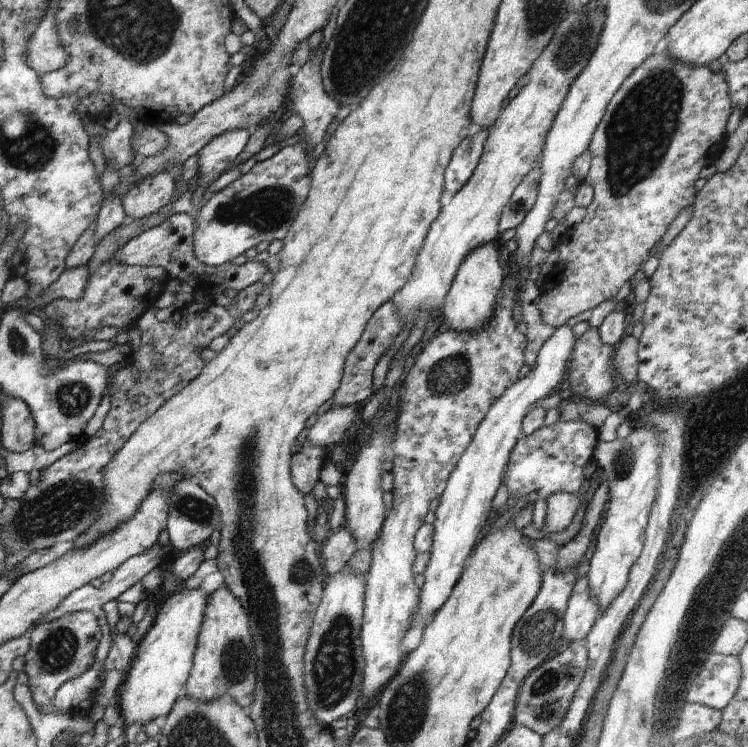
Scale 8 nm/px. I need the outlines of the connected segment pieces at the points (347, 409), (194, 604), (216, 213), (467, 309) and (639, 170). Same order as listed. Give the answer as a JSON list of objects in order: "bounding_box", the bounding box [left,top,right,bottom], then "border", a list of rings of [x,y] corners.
[{"bounding_box":[307,404,359,447],"border":[[[334,404],[331,407],[330,410],[322,411],[316,423],[310,428],[307,435],[310,444],[328,447],[329,444],[340,442],[359,414],[356,404]]]},{"bounding_box":[115,588,208,728],"border":[[[202,588],[191,590],[190,594],[174,593],[161,610],[155,612],[152,626],[137,644],[133,665],[129,666],[117,689],[115,699],[121,715],[120,724],[124,728],[132,724],[144,726],[158,716],[166,716],[176,698],[184,694],[208,596]]]},{"bounding_box":[194,144,311,266],"border":[[[300,144],[282,147],[271,158],[257,162],[249,172],[240,175],[222,190],[215,190],[213,196],[195,215],[194,221],[194,256],[202,264],[220,266],[244,254],[260,242],[283,240],[294,220],[298,216],[306,197],[310,192],[311,178],[306,154]]]},{"bounding_box":[443,242,504,332],"border":[[[484,242],[482,246],[476,246],[476,250],[472,250],[462,261],[444,300],[443,315],[450,322],[451,329],[468,330],[468,332],[482,330],[494,314],[496,298],[503,281],[504,270],[500,266],[498,251],[494,244]]]},{"bounding_box":[538,44,732,328],"border":[[[662,44],[654,54],[648,56],[624,80],[622,86],[620,86],[616,94],[612,97],[612,100],[610,100],[610,104],[608,104],[608,108],[604,113],[604,118],[602,118],[600,124],[596,127],[589,144],[588,154],[591,156],[591,167],[582,182],[589,184],[593,188],[592,204],[586,207],[586,216],[584,216],[582,222],[568,228],[565,233],[561,234],[555,243],[555,250],[559,254],[559,263],[550,276],[546,276],[546,278],[543,278],[539,282],[538,308],[542,320],[546,324],[550,324],[554,328],[566,325],[566,322],[573,316],[578,316],[582,312],[589,315],[592,309],[596,308],[598,304],[614,298],[624,283],[630,281],[632,276],[638,270],[641,270],[641,264],[649,258],[648,254],[656,246],[656,243],[662,240],[662,236],[666,234],[668,226],[678,217],[682,210],[693,204],[697,193],[695,182],[700,178],[700,170],[706,166],[705,158],[712,158],[712,156],[716,158],[720,154],[724,136],[727,135],[726,124],[728,122],[728,116],[732,112],[732,100],[730,100],[730,88],[728,88],[728,82],[726,82],[725,78],[726,72],[723,69],[715,73],[710,70],[709,66],[686,66],[684,62],[672,60],[670,54],[666,52]]]}]

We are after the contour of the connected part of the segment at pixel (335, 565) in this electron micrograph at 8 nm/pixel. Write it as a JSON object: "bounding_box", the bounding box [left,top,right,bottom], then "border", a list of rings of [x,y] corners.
{"bounding_box":[322,527,356,577],"border":[[[344,527],[330,536],[322,550],[323,570],[325,577],[338,574],[346,562],[356,552],[356,540],[352,538],[350,530]]]}

